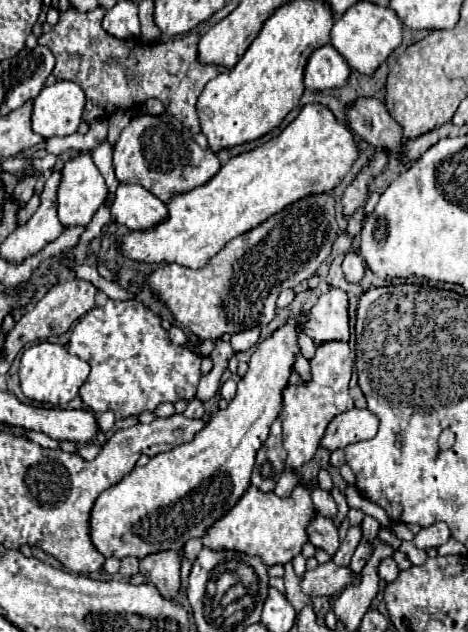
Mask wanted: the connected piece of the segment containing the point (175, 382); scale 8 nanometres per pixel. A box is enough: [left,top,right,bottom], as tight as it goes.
[68,301,200,419]

